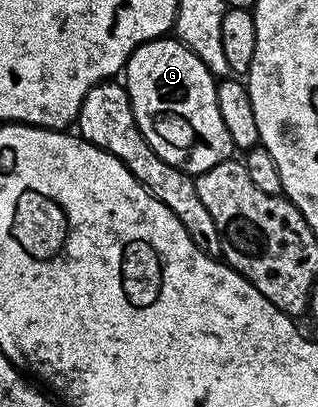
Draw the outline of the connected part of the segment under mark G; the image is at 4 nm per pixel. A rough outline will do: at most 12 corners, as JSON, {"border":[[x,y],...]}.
{"border":[[171,35],[125,84],[141,135],[198,175],[232,156],[217,79]]}

